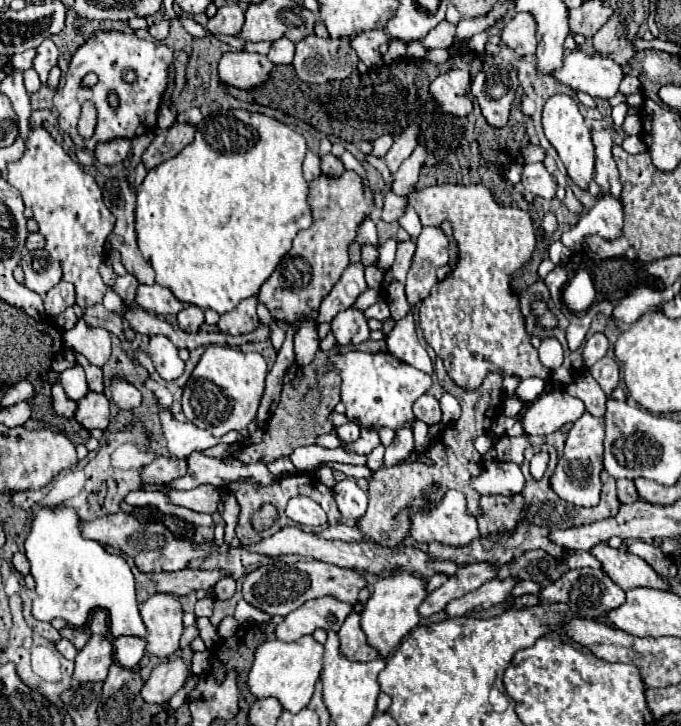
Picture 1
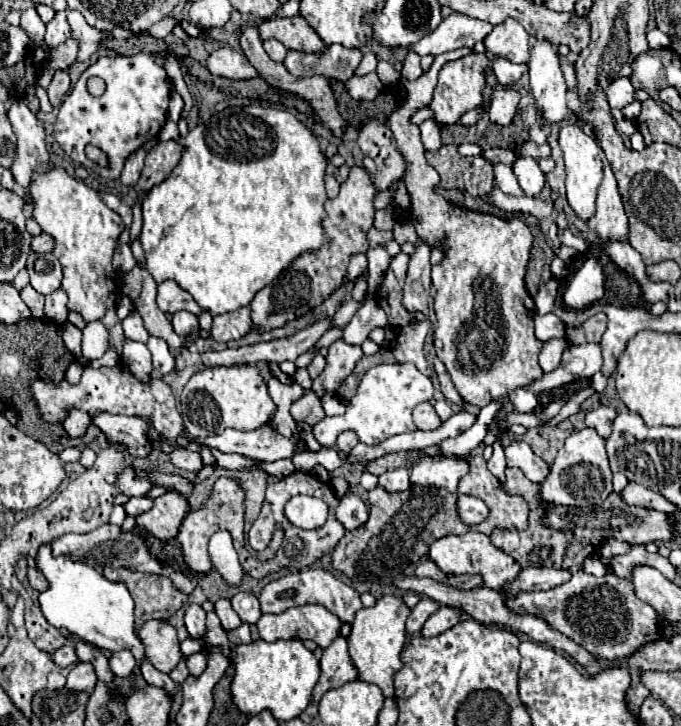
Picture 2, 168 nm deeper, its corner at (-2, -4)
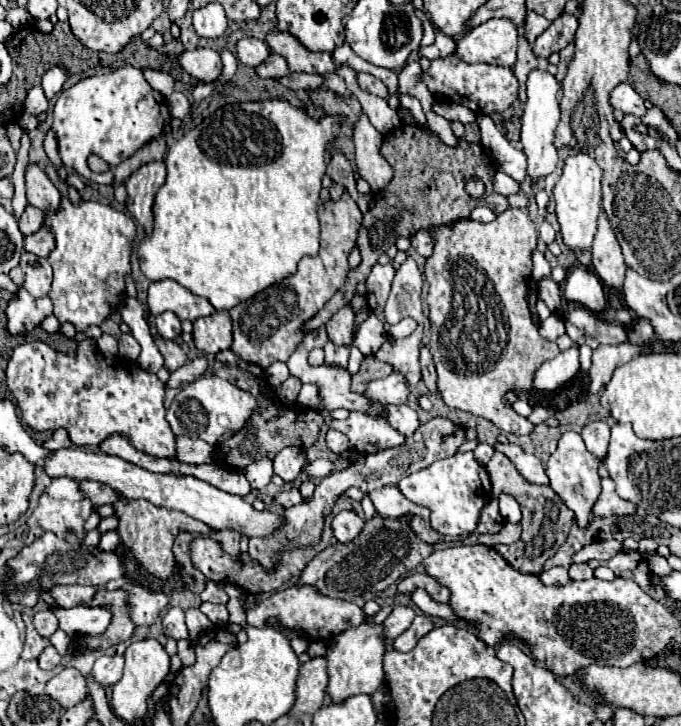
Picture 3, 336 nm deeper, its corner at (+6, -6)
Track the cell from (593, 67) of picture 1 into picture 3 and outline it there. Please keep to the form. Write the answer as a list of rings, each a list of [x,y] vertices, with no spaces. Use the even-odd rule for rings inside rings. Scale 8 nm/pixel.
[[[623,82],[623,84],[619,84],[619,86],[613,88],[609,102],[611,102],[611,106],[615,110],[621,110],[625,114],[643,116],[643,112],[647,110],[645,104],[643,104],[643,98],[627,82]]]

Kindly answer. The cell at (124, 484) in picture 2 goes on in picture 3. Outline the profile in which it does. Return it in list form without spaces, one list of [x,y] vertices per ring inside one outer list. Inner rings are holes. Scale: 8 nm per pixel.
[[[85,480],[81,482],[81,492],[95,504],[95,506],[103,506],[103,504],[113,504],[121,498],[121,494],[117,490],[113,490],[111,486],[103,484],[103,482],[95,482],[95,480]]]

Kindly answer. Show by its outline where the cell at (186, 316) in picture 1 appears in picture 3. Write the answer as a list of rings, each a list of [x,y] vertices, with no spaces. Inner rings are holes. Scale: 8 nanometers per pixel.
[[[173,312],[159,314],[155,318],[155,326],[157,326],[157,332],[167,340],[175,340],[181,334],[181,320]]]

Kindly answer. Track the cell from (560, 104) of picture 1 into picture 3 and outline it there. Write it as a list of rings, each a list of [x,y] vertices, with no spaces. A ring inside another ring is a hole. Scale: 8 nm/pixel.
[[[585,152],[569,154],[563,160],[563,164],[565,164],[563,174],[553,188],[561,236],[563,236],[563,242],[571,250],[575,250],[575,252],[589,250],[593,236],[595,236],[595,230],[597,230],[597,216],[601,210],[601,168]]]

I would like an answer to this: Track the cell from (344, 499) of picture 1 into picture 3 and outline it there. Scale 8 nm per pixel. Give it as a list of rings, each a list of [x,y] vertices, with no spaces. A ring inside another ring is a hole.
[[[343,510],[333,518],[333,532],[339,542],[351,542],[363,530],[365,520],[355,510]]]

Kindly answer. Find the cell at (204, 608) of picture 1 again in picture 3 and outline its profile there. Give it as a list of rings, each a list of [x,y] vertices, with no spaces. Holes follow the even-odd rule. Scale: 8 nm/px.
[[[169,608],[169,612],[163,618],[163,630],[167,636],[175,638],[175,640],[187,640],[189,638],[189,630],[185,624],[185,612],[181,608]]]

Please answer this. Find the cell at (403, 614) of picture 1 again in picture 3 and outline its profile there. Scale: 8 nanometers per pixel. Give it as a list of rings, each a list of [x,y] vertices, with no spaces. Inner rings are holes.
[[[367,620],[355,628],[341,632],[335,638],[335,646],[327,652],[329,662],[329,686],[327,692],[333,702],[345,700],[355,694],[373,694],[385,682],[383,672],[383,656],[385,656],[385,640],[383,640],[383,624],[369,624]]]

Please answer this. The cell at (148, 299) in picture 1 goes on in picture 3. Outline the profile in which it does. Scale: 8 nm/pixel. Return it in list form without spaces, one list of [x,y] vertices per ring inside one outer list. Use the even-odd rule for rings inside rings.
[[[159,280],[149,284],[147,306],[153,316],[171,310],[179,320],[197,320],[201,316],[209,316],[215,312],[207,300],[201,296],[193,296],[187,288],[177,284],[175,280]]]

